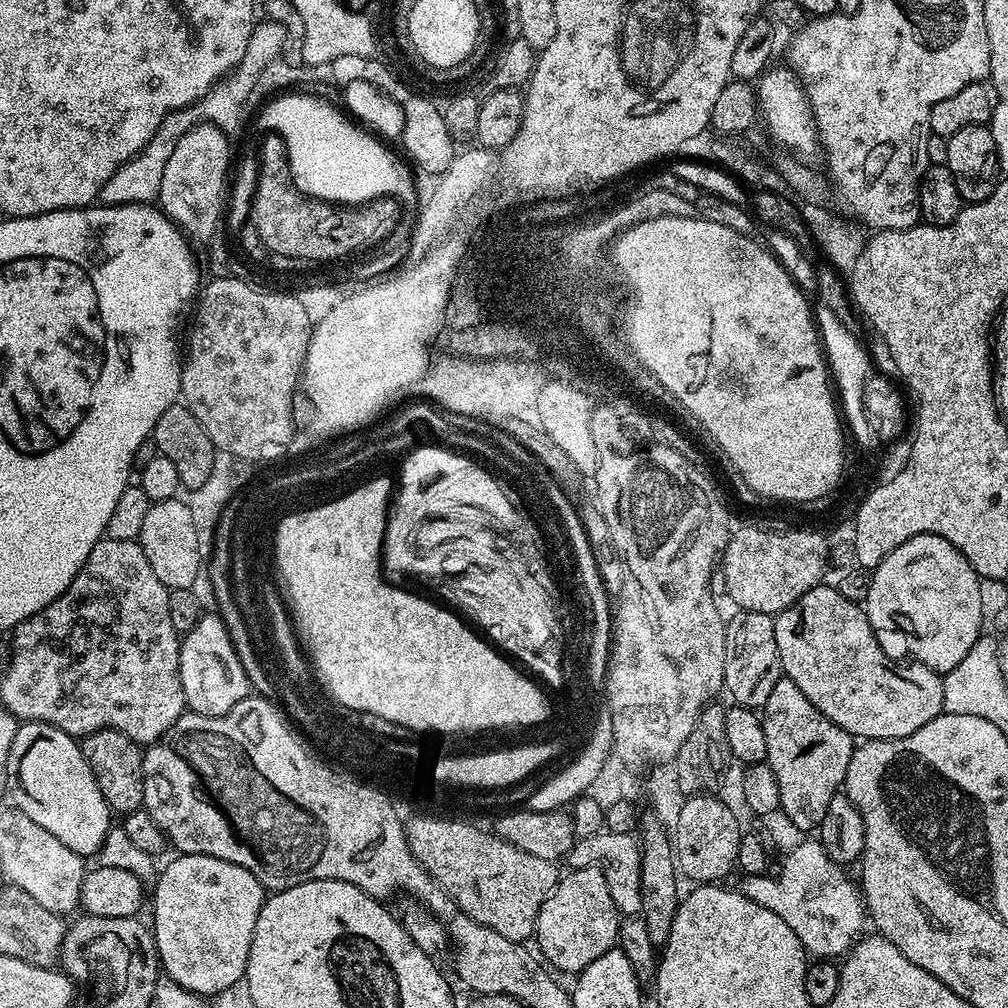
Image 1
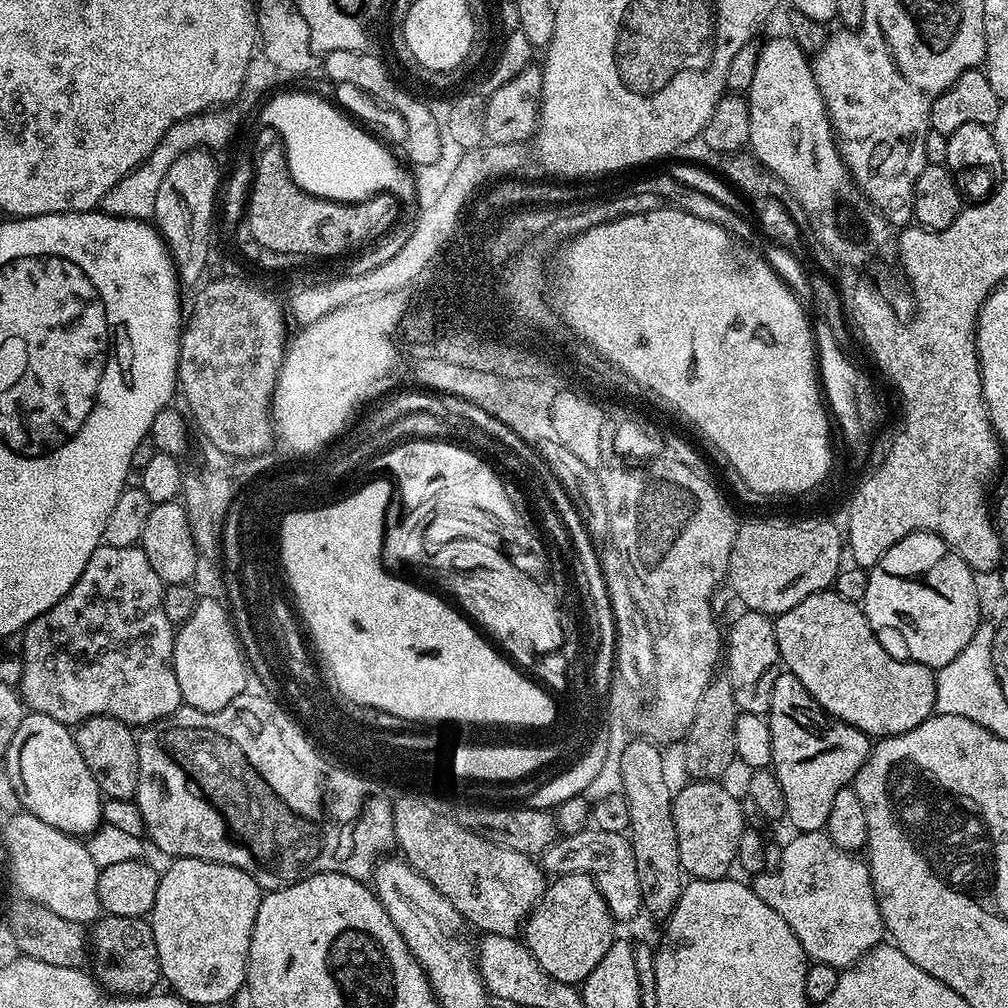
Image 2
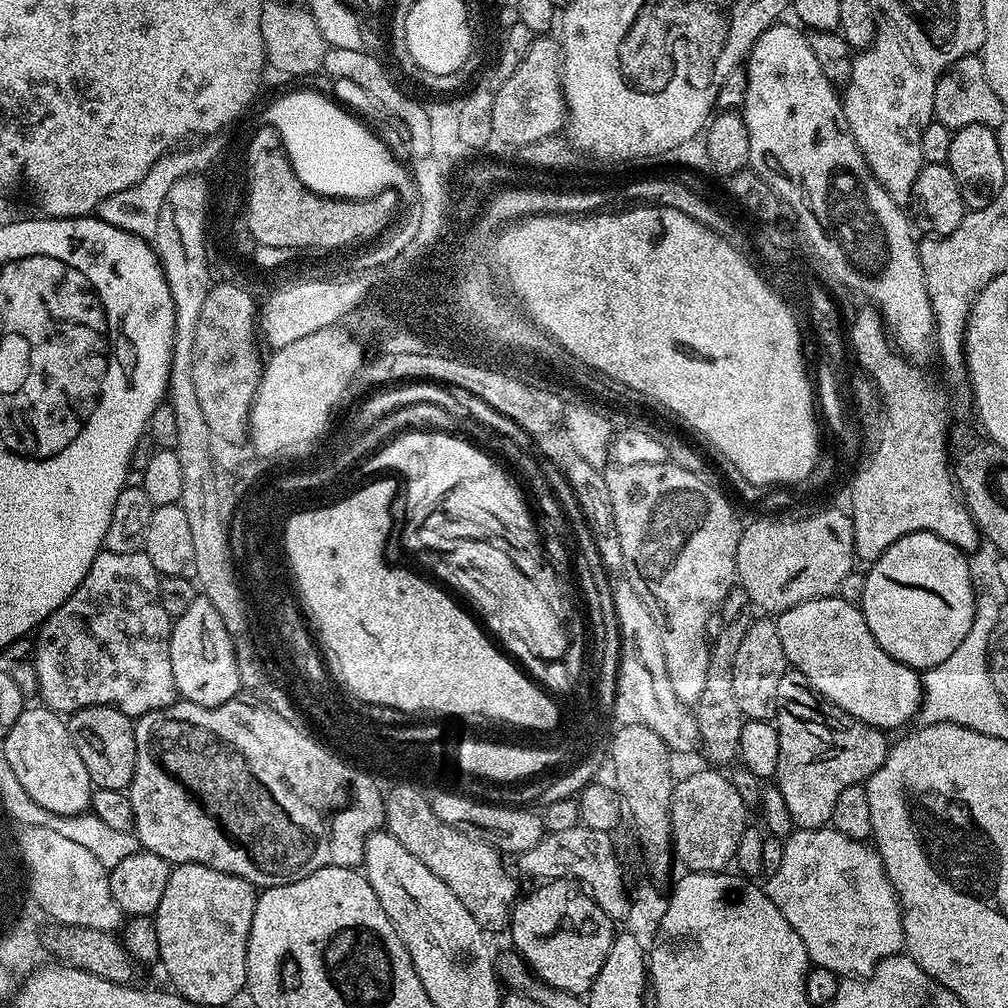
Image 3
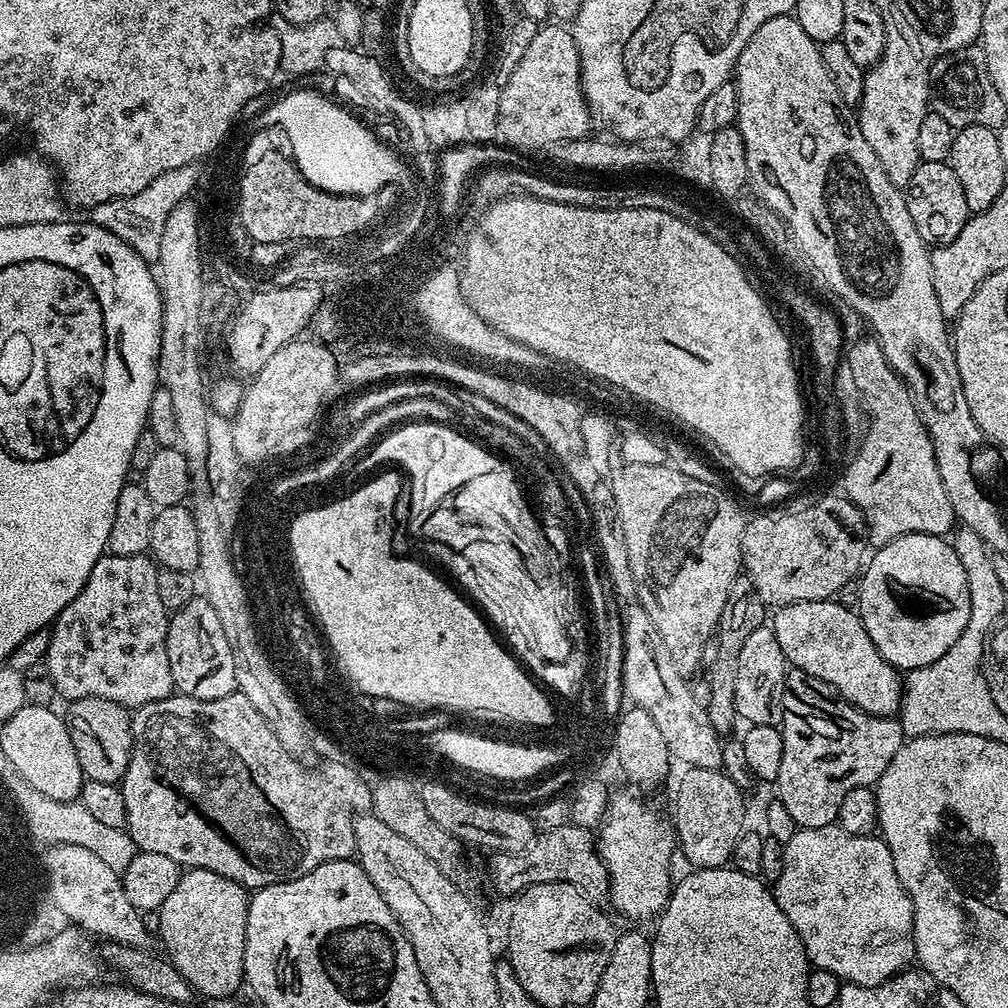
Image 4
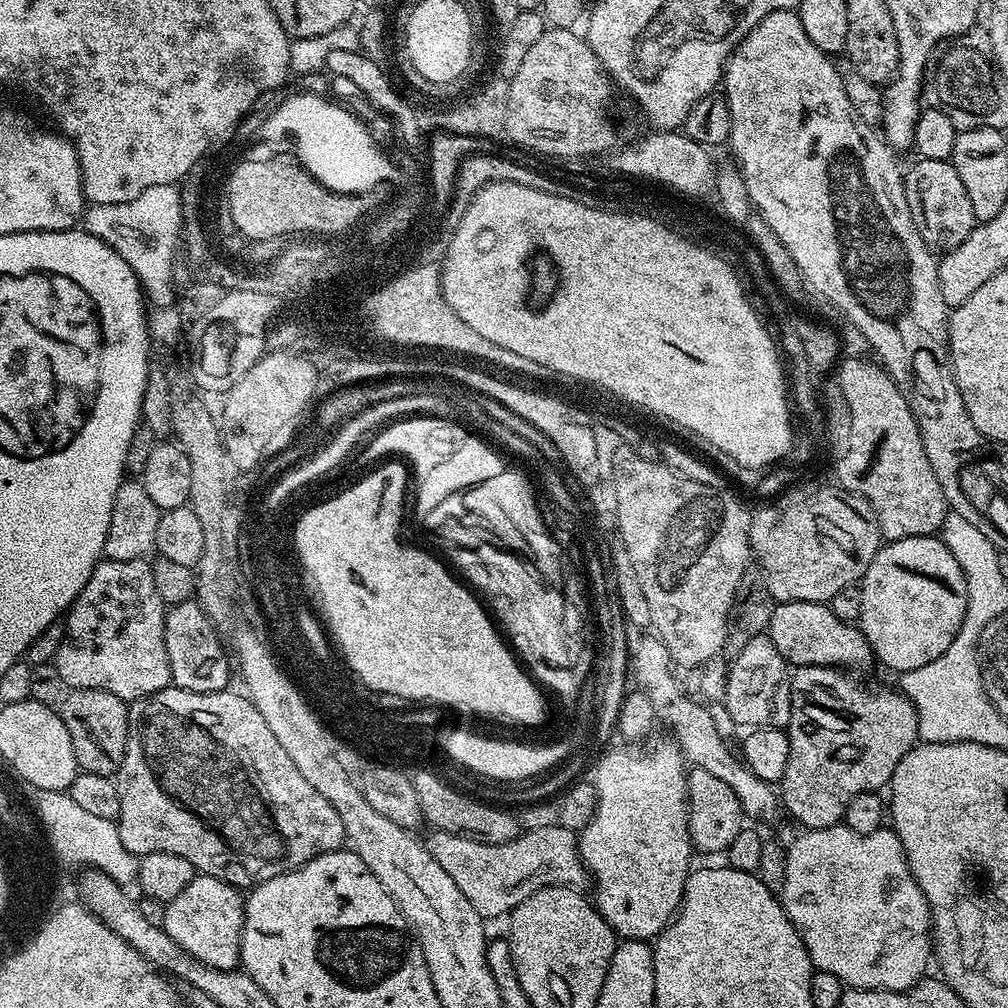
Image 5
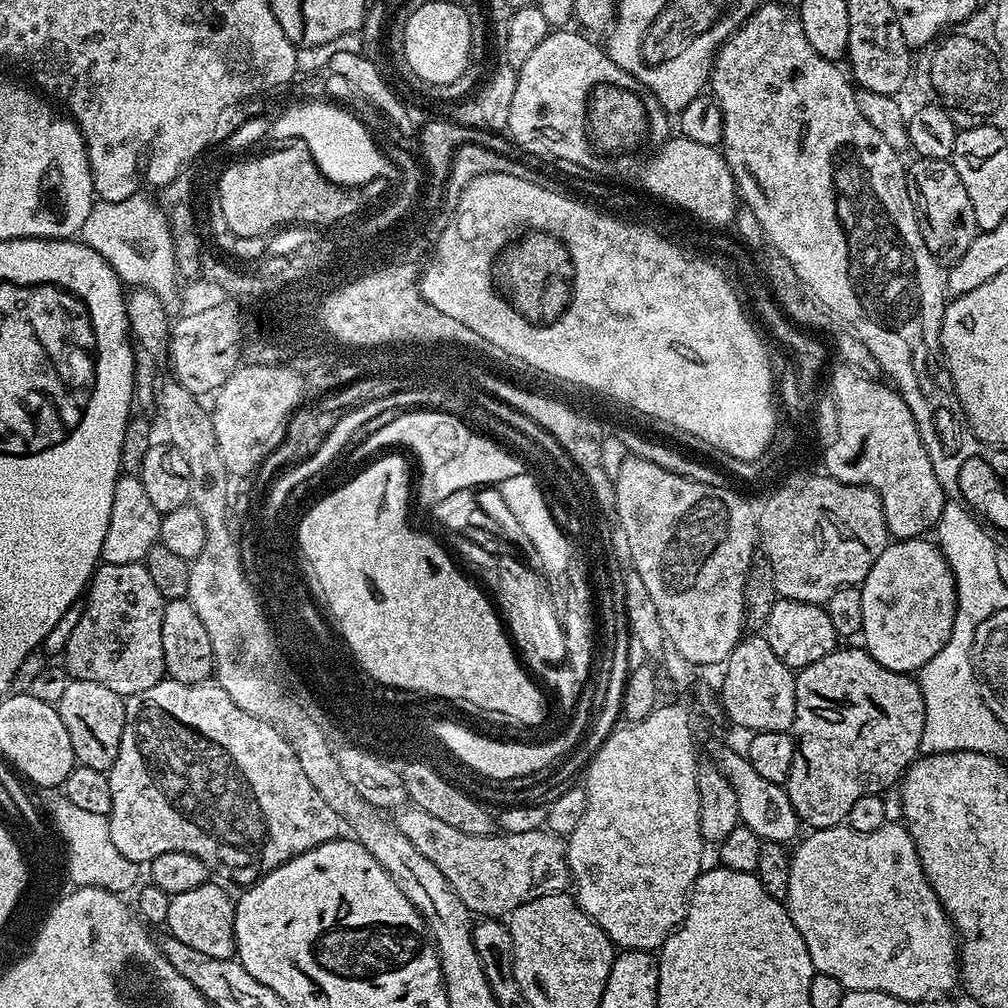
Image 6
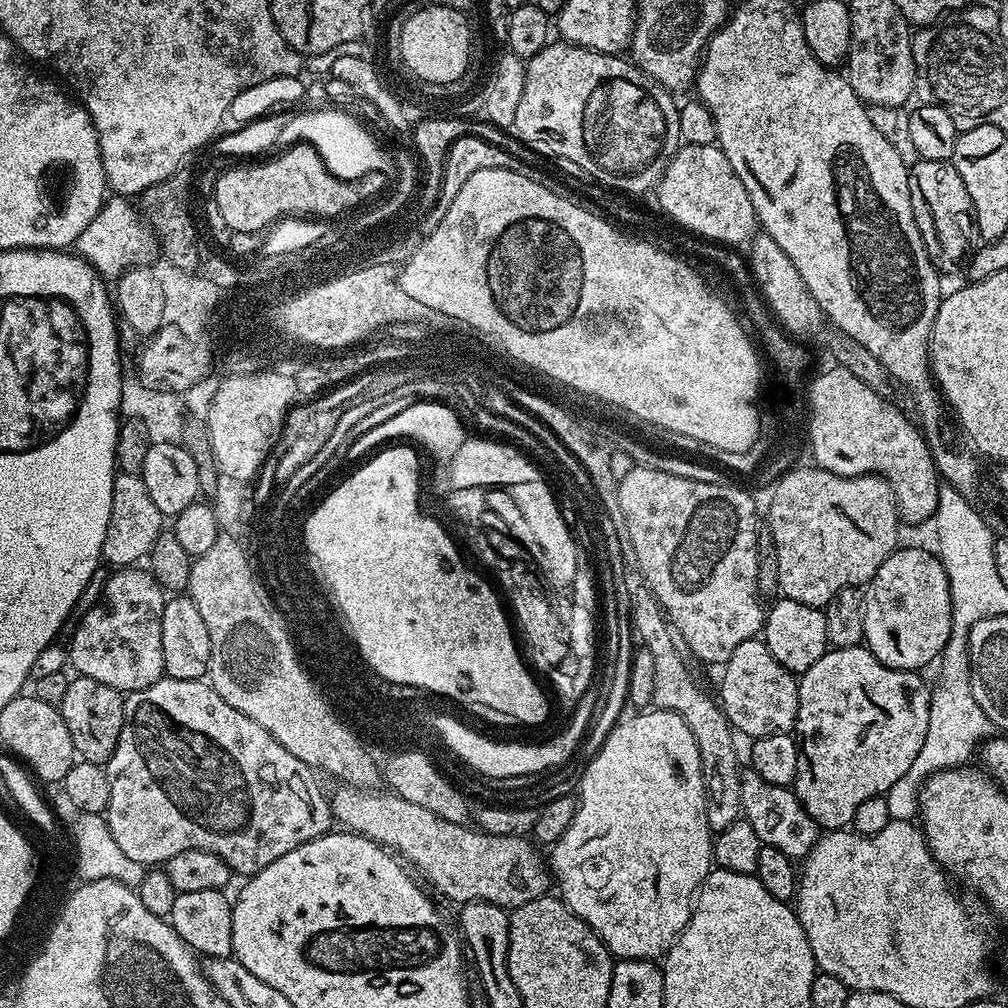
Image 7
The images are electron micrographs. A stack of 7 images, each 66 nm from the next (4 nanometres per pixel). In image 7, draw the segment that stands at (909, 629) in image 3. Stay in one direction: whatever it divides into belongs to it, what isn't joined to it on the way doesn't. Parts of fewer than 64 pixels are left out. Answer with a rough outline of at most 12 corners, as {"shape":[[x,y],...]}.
{"shape":[[897,547],[863,589],[863,643],[924,670],[948,644],[940,557]]}

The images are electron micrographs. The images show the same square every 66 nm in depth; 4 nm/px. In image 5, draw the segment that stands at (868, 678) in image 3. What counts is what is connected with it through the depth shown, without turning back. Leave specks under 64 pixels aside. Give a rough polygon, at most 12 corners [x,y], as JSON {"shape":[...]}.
{"shape":[[780,602],[766,635],[792,666],[873,663],[827,603]]}

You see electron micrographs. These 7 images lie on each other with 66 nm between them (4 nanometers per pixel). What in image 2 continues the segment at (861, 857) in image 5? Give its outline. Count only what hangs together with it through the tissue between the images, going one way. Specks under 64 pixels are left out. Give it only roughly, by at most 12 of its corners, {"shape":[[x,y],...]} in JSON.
{"shape":[[802,832],[750,887],[809,961],[851,968],[886,936],[872,875]]}

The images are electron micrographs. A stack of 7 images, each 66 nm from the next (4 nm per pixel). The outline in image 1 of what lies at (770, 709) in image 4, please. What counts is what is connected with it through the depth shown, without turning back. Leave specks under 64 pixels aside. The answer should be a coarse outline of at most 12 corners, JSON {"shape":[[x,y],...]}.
{"shape":[[735,613],[724,625],[723,691],[763,709],[782,679],[776,622]]}

